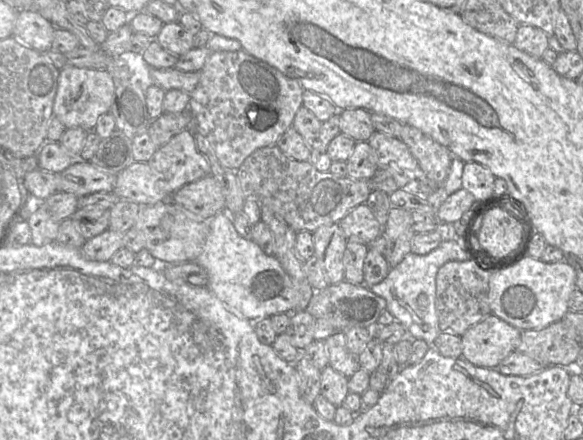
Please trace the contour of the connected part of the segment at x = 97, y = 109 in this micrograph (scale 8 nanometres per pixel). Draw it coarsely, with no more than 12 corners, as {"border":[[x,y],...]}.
{"border":[[60,69],[53,104],[65,128],[93,130],[110,111],[106,69]]}

